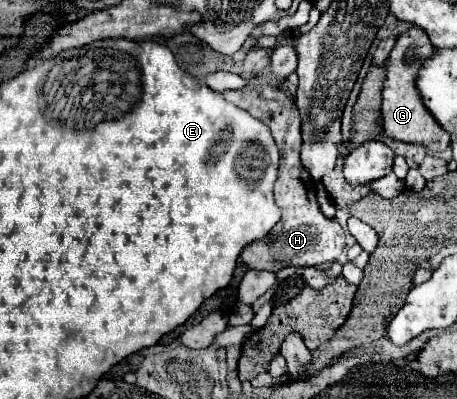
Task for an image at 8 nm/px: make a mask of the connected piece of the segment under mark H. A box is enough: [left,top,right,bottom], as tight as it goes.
[222,47,346,273]

